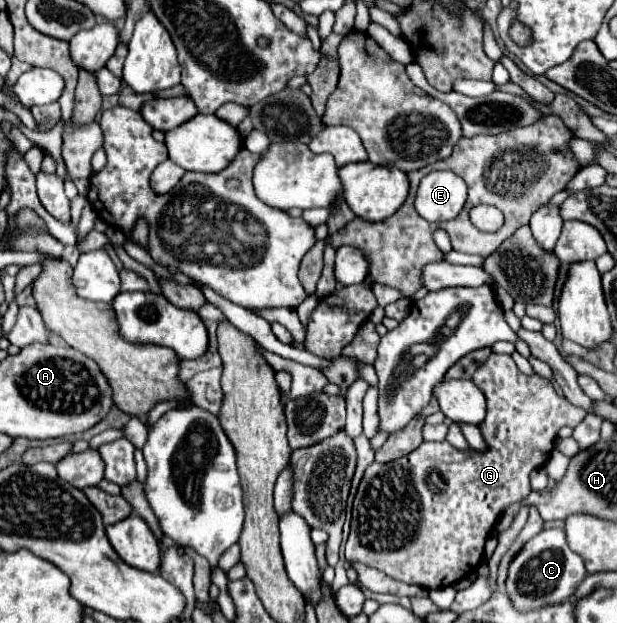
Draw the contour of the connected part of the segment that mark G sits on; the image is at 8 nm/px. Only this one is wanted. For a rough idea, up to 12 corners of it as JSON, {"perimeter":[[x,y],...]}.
{"perimeter":[[491,353],[489,451],[425,441],[365,469],[347,561],[403,583],[473,575],[587,415]]}

